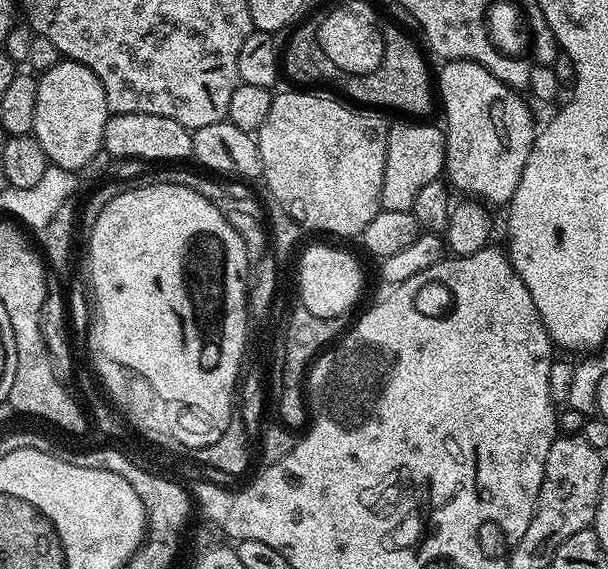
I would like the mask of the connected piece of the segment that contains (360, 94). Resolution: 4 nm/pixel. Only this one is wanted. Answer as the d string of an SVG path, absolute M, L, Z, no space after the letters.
M313 23L300 25L298 24L288 34L289 42L286 45L284 42L283 45L284 76L286 78L289 76L298 86L317 87L322 81L325 85L334 85L335 88L342 89L346 93L344 96L358 106L372 107L377 111L394 109L397 113L409 113L405 115L412 115L417 119L424 118L421 116L435 105L435 81L431 73L429 77L429 65L425 62L426 54L422 46L420 44L417 46L412 41L414 38L404 29L394 28L393 37L391 33L391 40L385 47L385 57L378 69L370 73L348 73L335 67L335 63L327 59L327 51L323 51L317 38L317 25Z

